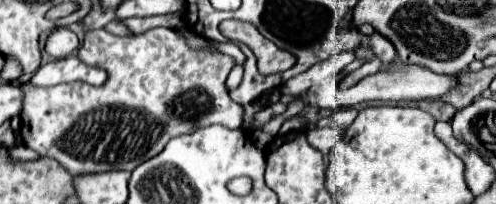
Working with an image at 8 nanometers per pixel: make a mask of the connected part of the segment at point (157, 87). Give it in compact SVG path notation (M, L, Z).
M93 29L85 33L85 41L79 47L77 57L85 65L105 69L109 79L101 87L79 81L55 87L23 87L25 103L19 129L27 147L31 147L39 157L57 159L73 175L133 171L137 165L159 155L173 137L187 135L215 123L229 129L237 129L243 123L241 105L237 105L225 89L225 79L235 67L235 59L223 53L189 49L185 39L173 29L151 29L135 37L117 37L105 29Z

